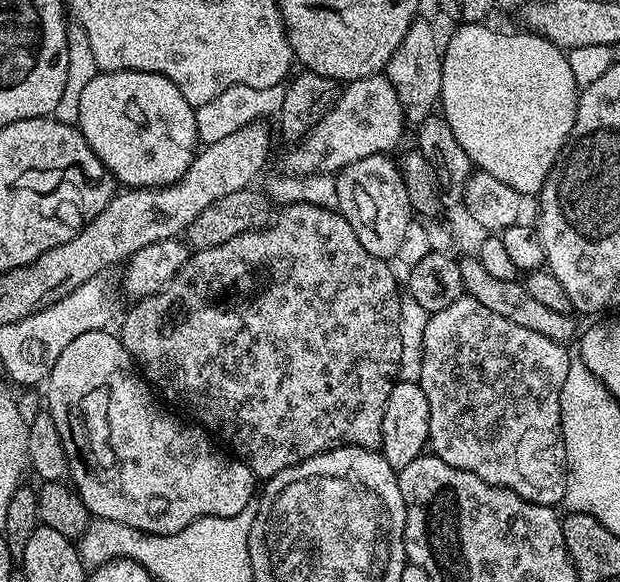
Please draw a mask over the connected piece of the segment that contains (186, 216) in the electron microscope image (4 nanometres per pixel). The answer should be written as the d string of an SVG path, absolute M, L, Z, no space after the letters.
M263 122L235 131L217 143L209 143L193 159L191 166L177 183L168 187L131 188L113 196L110 205L74 238L78 251L74 277L66 279L64 287L80 287L97 278L104 269L127 262L136 252L158 241L177 238L207 205L219 197L245 190L264 167L272 143Z

